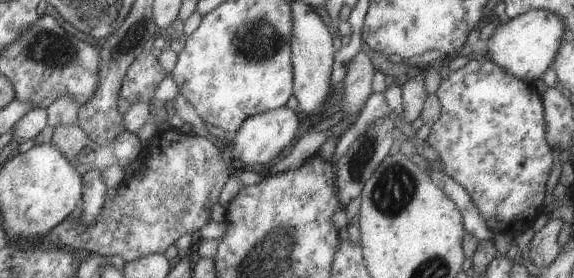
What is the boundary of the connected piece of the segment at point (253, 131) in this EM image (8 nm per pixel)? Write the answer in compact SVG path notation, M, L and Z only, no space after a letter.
M278 107L274 110L264 111L245 118L230 142L232 156L238 162L242 162L244 166L268 164L272 158L276 158L294 140L294 134L296 134L296 129L298 128L296 113L297 110Z

